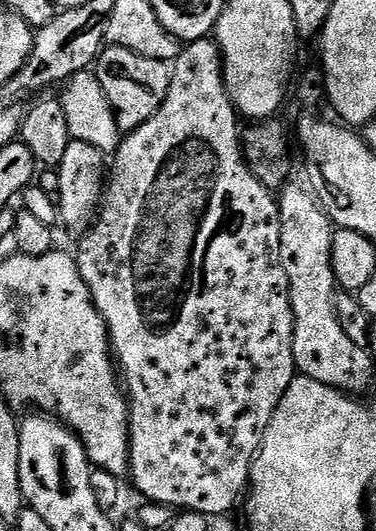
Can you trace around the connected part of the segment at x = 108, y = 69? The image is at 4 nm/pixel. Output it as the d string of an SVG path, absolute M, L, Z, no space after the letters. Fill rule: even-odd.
M108 45L101 49L94 62L94 72L98 83L102 83L102 91L106 91L106 99L116 116L120 132L124 135L133 133L157 113L172 82L169 62L143 57L117 45Z

